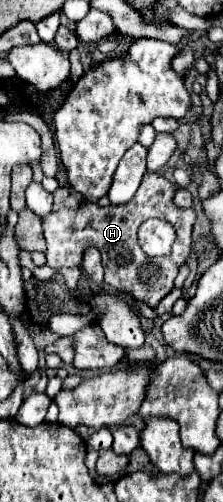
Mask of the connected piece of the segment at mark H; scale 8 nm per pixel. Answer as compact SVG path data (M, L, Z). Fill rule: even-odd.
M145 174L135 196L121 206L101 208L95 202L85 202L77 210L59 208L43 220L43 230L47 238L47 266L59 270L63 266L79 266L83 254L89 246L95 246L101 252L105 266L105 282L117 288L119 292L129 294L135 300L145 302L147 306L157 306L173 288L173 280L179 272L179 266L185 264L191 250L191 228L195 222L195 212L181 210L173 206L175 186L159 174ZM149 218L161 218L175 226L177 242L173 252L167 258L147 258L137 244L137 228Z

